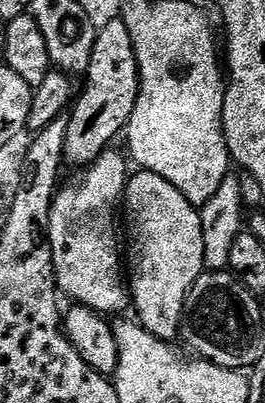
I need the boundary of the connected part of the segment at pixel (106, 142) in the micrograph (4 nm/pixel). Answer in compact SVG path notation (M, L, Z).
M112 17L104 27L98 28L93 57L89 61L89 69L85 73L87 88L78 92L69 114L69 129L65 133L65 149L63 158L75 169L82 169L88 163L94 163L97 156L112 146L115 138L120 138L126 128L129 117L133 117L133 109L137 105L141 80L139 78L139 62L135 56L133 37L129 37L129 29L118 17Z

